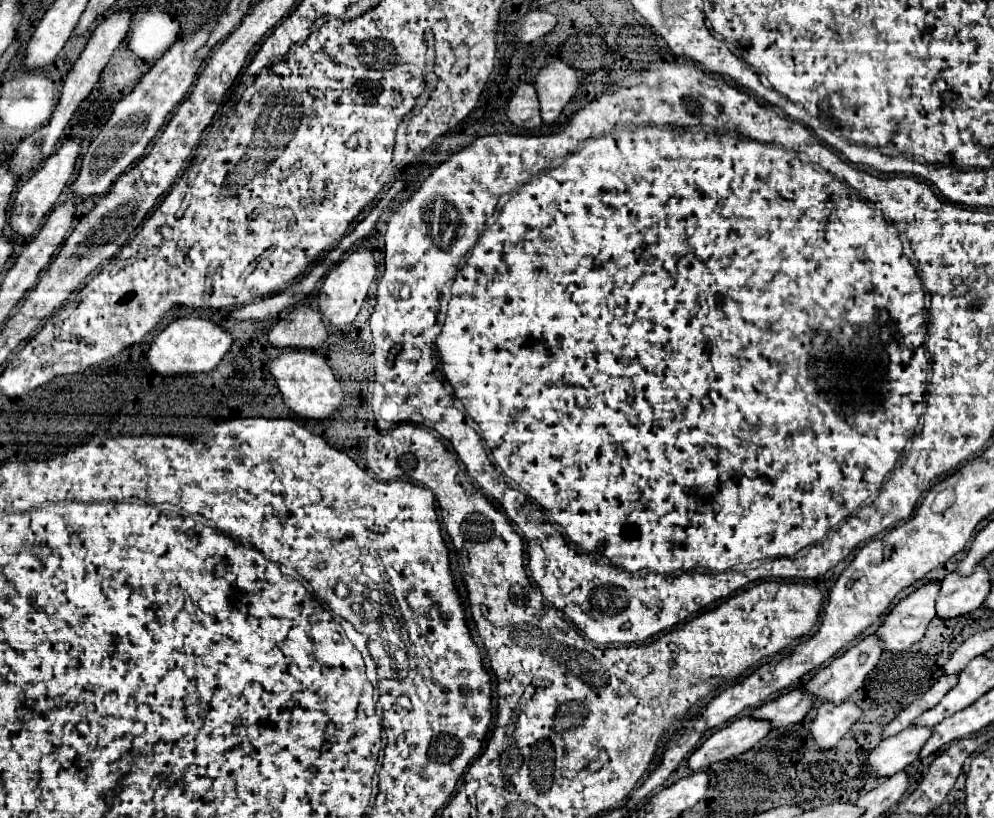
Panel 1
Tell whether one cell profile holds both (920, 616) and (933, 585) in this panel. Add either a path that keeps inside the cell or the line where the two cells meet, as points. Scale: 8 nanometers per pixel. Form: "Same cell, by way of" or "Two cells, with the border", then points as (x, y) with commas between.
Same cell, by way of (923, 601)

